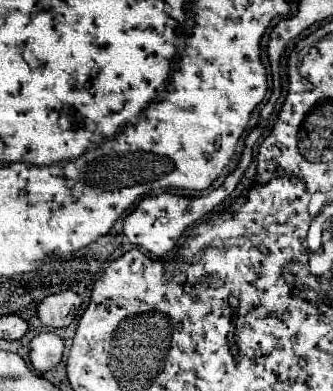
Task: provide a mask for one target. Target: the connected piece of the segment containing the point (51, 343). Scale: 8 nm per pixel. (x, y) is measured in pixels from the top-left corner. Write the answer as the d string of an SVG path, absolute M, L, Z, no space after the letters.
M39 333L31 341L31 351L29 351L31 365L41 373L49 371L61 361L63 349L65 349L65 345L63 345L59 335L55 335L55 333Z

